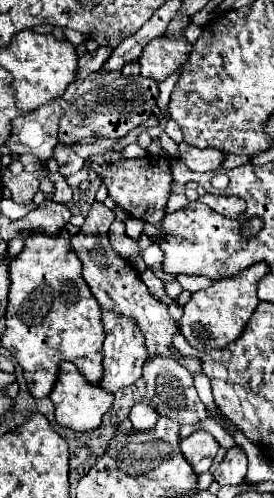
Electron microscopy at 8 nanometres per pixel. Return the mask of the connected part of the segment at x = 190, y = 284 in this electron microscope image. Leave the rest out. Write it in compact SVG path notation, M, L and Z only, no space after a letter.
M187 274L177 276L177 282L179 282L187 292L195 292L197 288L207 288L207 286L211 284L211 280L205 278L205 276L187 276Z

